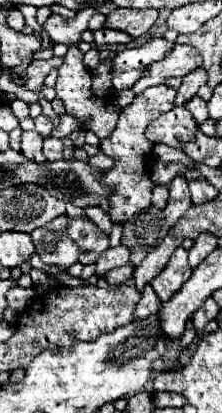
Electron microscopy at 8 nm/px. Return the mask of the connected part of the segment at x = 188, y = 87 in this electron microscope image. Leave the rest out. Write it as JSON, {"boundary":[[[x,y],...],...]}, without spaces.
{"boundary":[[[198,69],[198,71],[192,71],[190,75],[186,75],[182,79],[182,87],[178,89],[178,95],[176,95],[176,105],[184,105],[188,99],[192,99],[196,95],[196,91],[206,85],[206,71],[204,69]]]}

